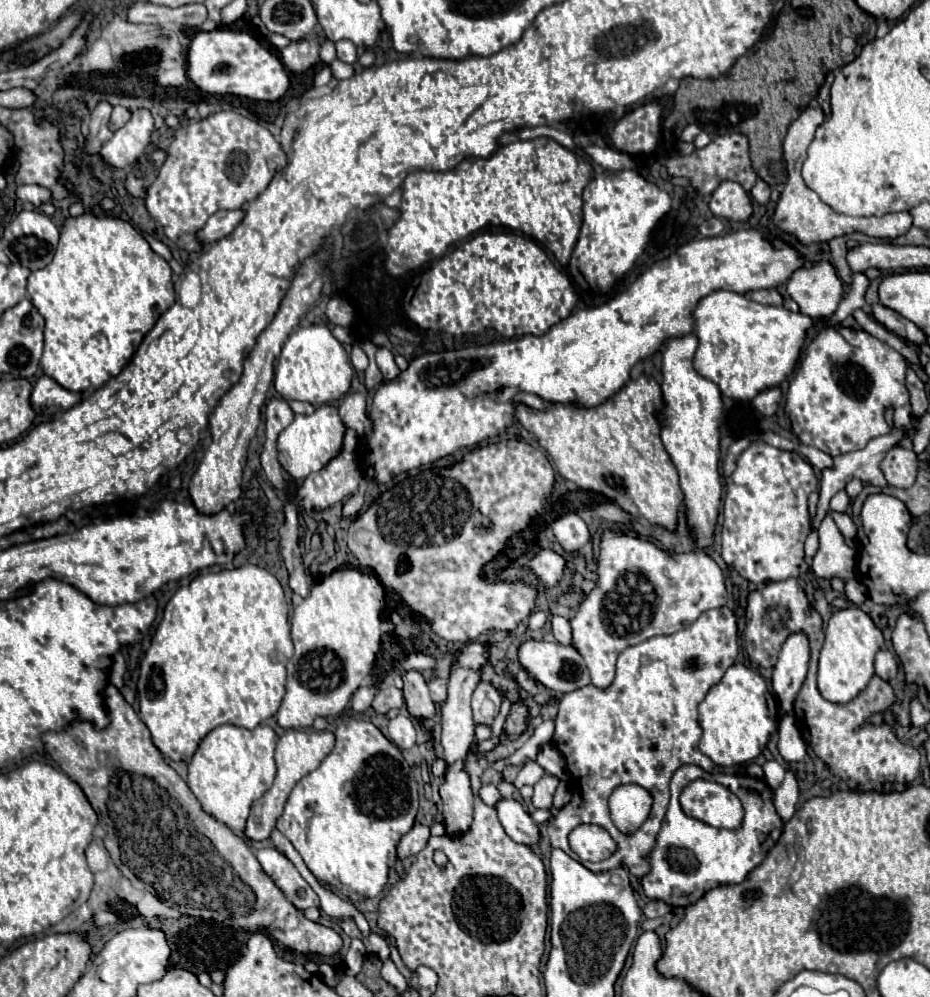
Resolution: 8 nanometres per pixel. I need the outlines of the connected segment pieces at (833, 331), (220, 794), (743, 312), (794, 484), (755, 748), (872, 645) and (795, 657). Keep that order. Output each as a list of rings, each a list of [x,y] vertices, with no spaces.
[[[844,326],[824,328],[806,346],[804,360],[798,368],[786,394],[786,414],[802,444],[814,444],[814,448],[838,456],[860,450],[868,440],[888,434],[890,426],[884,420],[886,408],[894,410],[892,426],[896,428],[912,420],[904,380],[908,370],[904,356],[864,330]]]
[[[222,724],[202,738],[188,764],[188,786],[202,808],[236,834],[244,834],[252,802],[260,799],[274,780],[274,744],[276,734],[266,724],[260,724],[254,730]]]
[[[718,290],[702,298],[694,310],[694,318],[696,318],[694,330],[700,340],[700,346],[694,356],[694,368],[700,376],[720,386],[724,396],[734,400],[752,400],[758,392],[780,386],[792,374],[798,362],[806,330],[819,321],[804,314],[794,314],[784,306],[764,306],[751,300],[748,294],[736,294],[726,290]]]
[[[752,440],[748,448],[740,454],[736,464],[736,476],[726,478],[726,498],[724,498],[724,526],[722,526],[722,558],[726,564],[750,580],[788,580],[790,576],[802,576],[808,572],[804,562],[804,540],[810,530],[808,514],[808,494],[818,488],[818,478],[814,468],[802,460],[796,452],[780,450],[763,441]]]
[[[734,664],[726,670],[720,684],[712,686],[706,698],[698,706],[700,714],[700,752],[706,754],[718,766],[738,766],[752,762],[770,742],[770,736],[778,728],[778,704],[768,692],[760,674],[752,672],[744,664]]]
[[[852,606],[834,612],[826,626],[826,640],[820,652],[818,664],[820,694],[836,704],[846,704],[854,700],[874,676],[874,656],[882,648],[882,644],[884,644],[882,632],[876,628],[872,618],[864,610]]]
[[[792,632],[782,644],[772,674],[772,686],[784,712],[792,710],[794,698],[800,692],[800,686],[806,678],[808,662],[810,662],[808,636],[804,632]]]

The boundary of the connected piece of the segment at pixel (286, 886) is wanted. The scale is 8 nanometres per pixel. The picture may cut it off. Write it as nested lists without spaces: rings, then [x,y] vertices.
[[[260,848],[256,852],[256,858],[262,864],[264,872],[274,880],[274,884],[298,910],[320,906],[316,892],[282,852],[278,852],[276,848]]]

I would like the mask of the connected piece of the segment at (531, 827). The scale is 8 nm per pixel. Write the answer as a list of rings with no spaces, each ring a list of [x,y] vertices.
[[[502,798],[496,804],[496,810],[498,810],[498,818],[500,818],[502,828],[506,830],[506,834],[514,842],[524,844],[524,846],[534,846],[540,842],[538,826],[530,818],[530,814],[522,808],[522,804]]]

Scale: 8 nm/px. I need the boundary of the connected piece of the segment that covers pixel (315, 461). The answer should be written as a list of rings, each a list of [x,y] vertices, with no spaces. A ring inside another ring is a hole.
[[[320,406],[312,414],[298,414],[296,420],[278,436],[278,460],[280,466],[296,480],[302,482],[310,472],[322,470],[334,456],[340,454],[346,426],[336,406]]]

